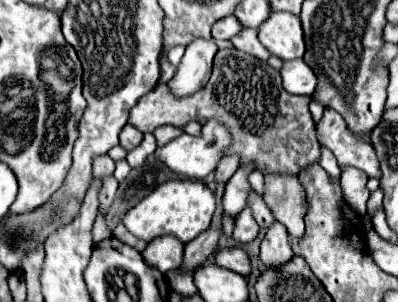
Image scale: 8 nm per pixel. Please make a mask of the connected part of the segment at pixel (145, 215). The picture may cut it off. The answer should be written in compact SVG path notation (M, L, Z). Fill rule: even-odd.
M169 180L167 184L155 188L151 196L145 196L137 206L133 206L123 218L123 224L131 234L135 234L145 242L151 242L153 238L165 234L173 234L183 244L187 244L211 226L213 212L215 212L215 196L201 180Z

